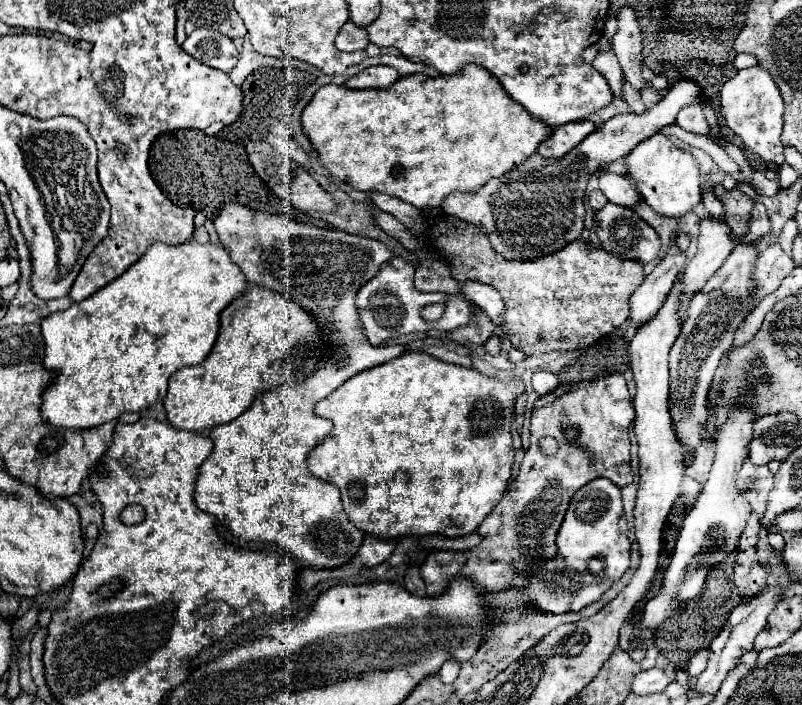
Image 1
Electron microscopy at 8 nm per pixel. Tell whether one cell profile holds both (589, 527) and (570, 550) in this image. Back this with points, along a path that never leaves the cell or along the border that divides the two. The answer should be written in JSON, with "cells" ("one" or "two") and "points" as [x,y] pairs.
{"cells":"one","points":[[575,536]]}

